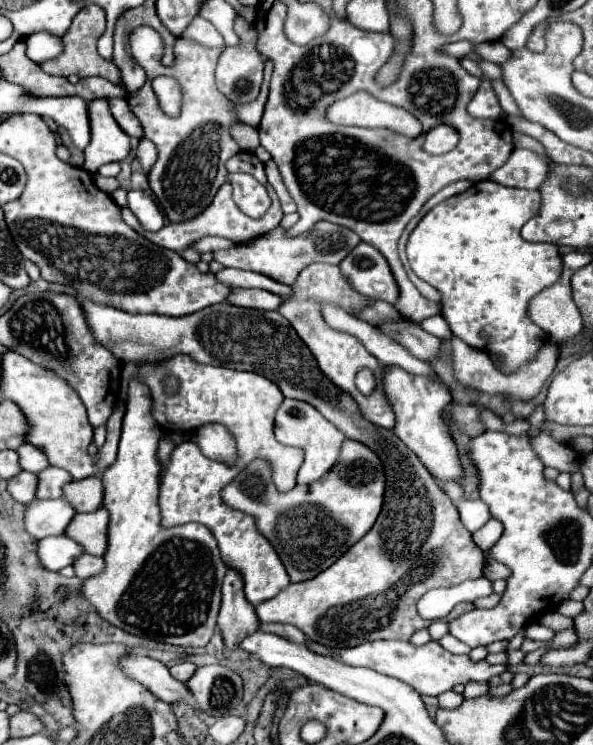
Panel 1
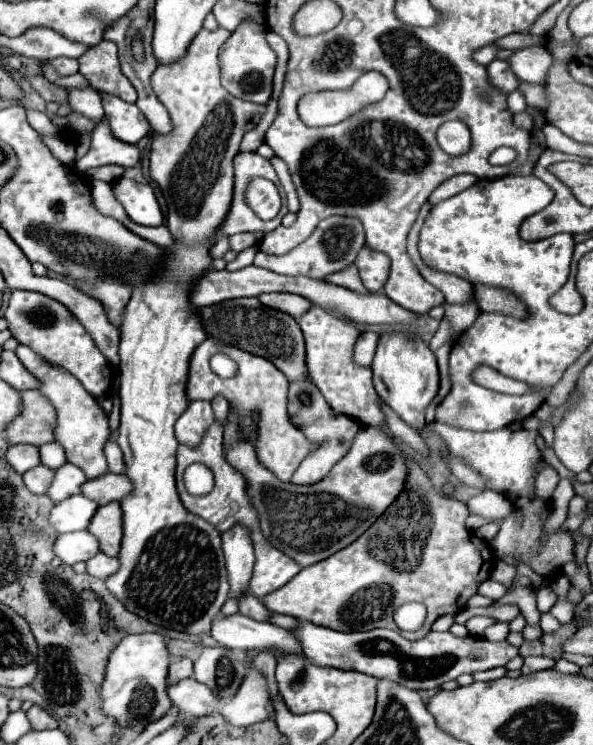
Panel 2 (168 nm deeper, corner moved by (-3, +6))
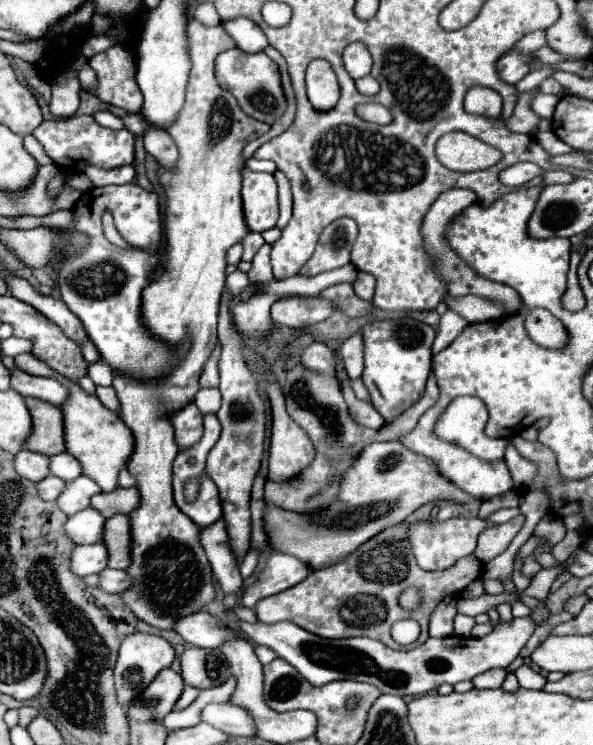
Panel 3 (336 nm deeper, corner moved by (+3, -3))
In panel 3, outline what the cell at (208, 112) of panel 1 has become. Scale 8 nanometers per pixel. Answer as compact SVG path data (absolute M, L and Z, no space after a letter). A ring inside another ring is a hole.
M196 18L188 22L188 54L192 62L188 86L186 86L186 104L180 112L180 120L168 128L168 134L176 142L180 150L180 160L176 170L164 170L160 168L160 182L166 188L166 250L162 254L160 262L160 274L152 280L152 284L142 292L142 316L144 324L156 334L158 338L170 342L170 344L182 344L186 338L190 338L192 346L186 354L186 358L180 362L178 368L174 368L166 378L160 378L156 382L136 382L128 380L124 376L114 376L114 390L118 394L118 400L122 404L120 418L126 420L128 428L134 434L134 454L128 462L128 472L138 480L138 490L142 494L140 506L130 514L132 518L132 568L128 568L128 574L134 578L134 584L128 592L122 594L122 600L128 602L128 608L144 620L150 626L172 630L172 624L186 614L192 614L196 610L202 610L212 598L214 598L214 576L212 568L204 556L204 550L200 548L200 532L198 526L186 518L174 504L172 498L172 462L178 454L178 446L174 442L174 428L168 422L168 414L174 410L180 410L180 406L186 406L194 400L196 392L200 390L200 374L202 368L212 354L218 338L216 338L216 324L218 324L218 304L220 296L224 292L224 280L226 280L226 252L230 246L240 242L250 230L244 218L242 208L242 170L246 166L246 160L242 156L244 146L250 140L256 140L258 136L266 134L270 130L268 124L258 122L244 114L236 102L236 98L222 90L214 78L214 60L220 52L226 52L228 48L236 48L236 42L228 36L228 32L218 26L204 26Z

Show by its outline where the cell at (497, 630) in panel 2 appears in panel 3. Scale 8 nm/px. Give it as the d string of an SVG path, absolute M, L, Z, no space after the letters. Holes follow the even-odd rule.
M508 440L508 448L506 448L504 458L506 458L506 464L508 464L510 470L514 488L520 488L522 485L529 486L530 480L536 476L536 466L534 466L532 462L524 460L524 458L516 452L512 440Z

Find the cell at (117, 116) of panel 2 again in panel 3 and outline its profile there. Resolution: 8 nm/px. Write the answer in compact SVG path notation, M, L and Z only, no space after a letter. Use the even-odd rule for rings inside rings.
M70 116L70 118L56 118L56 120L44 120L34 132L38 142L44 146L46 154L52 158L52 162L70 172L70 160L92 164L98 168L118 168L124 164L134 162L134 136L128 130L110 130L100 126L92 116Z

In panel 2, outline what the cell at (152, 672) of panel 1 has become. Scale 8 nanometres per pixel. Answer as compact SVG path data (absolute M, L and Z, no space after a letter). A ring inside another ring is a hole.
M194 677L182 679L178 683L168 685L168 697L174 707L178 707L184 715L210 715L218 711L218 699L214 699L214 693L198 683Z

